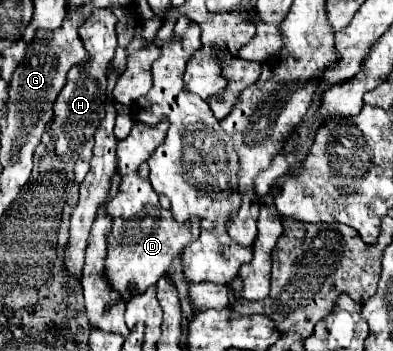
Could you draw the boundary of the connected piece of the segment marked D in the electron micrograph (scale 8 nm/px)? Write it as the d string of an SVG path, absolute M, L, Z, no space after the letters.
M134 122L132 132L126 140L118 142L118 166L122 170L122 184L114 200L106 204L112 216L112 232L108 234L108 256L106 256L106 276L110 284L128 298L128 286L132 284L138 292L144 292L148 286L156 284L172 264L172 260L198 238L198 218L180 224L174 220L170 210L164 210L158 202L158 194L150 186L150 180L140 176L140 166L150 158L158 144L166 138L168 124L160 122L156 128L150 128L142 122Z

